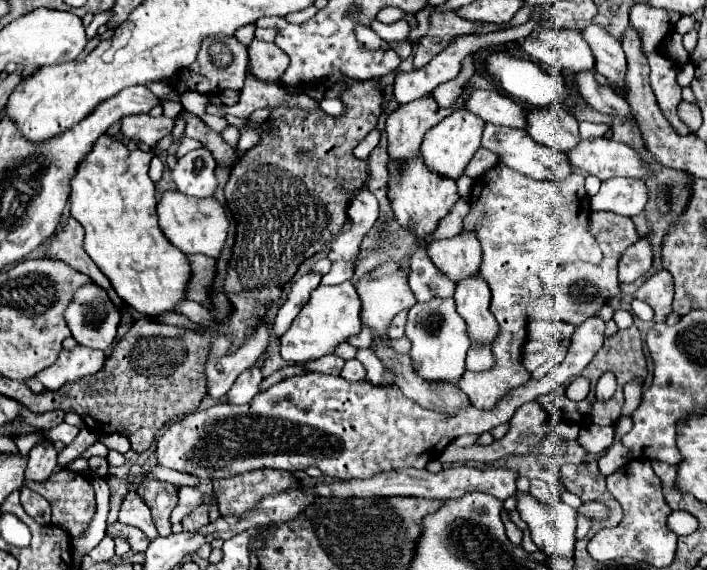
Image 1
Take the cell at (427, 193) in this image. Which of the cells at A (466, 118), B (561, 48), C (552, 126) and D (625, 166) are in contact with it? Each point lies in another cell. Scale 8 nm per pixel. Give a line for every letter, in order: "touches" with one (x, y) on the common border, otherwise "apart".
A: touches (433, 170)
B: apart
C: apart
D: apart

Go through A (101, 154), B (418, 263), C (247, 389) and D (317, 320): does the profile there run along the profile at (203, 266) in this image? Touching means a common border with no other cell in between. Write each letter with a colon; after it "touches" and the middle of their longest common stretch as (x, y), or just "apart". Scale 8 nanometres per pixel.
A: touches (187, 276)
B: apart
C: apart
D: apart

